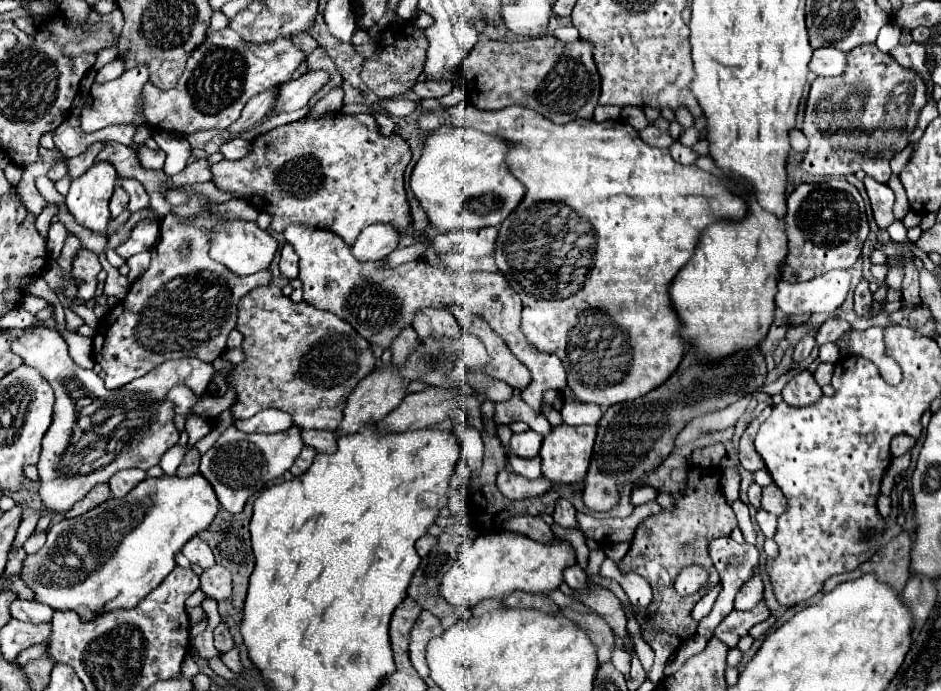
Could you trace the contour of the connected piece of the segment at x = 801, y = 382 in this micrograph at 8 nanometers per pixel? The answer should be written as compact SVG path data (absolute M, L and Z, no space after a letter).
M802 371L792 381L788 381L788 385L782 391L782 397L788 405L806 407L806 405L816 403L822 397L822 389L818 387L818 383L810 371Z

